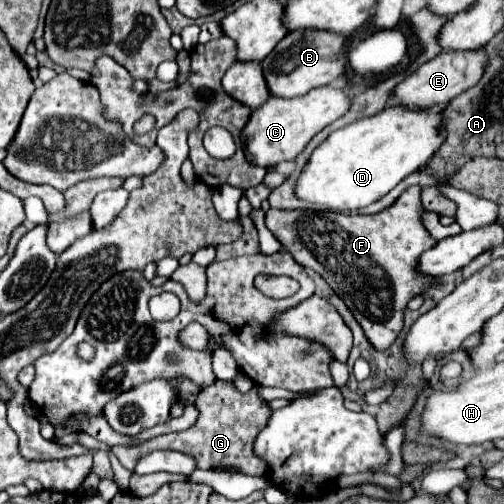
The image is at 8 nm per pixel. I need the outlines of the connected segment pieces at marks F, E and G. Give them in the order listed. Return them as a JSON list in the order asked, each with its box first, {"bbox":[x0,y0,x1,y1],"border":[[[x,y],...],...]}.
[{"bbox":[265,187,441,351],"border":[[[409,187],[405,189],[397,201],[373,215],[343,215],[333,211],[285,211],[285,209],[269,209],[265,213],[265,225],[267,229],[281,241],[281,245],[295,257],[295,261],[303,267],[311,267],[317,271],[329,287],[345,301],[345,305],[351,309],[359,325],[363,327],[365,335],[373,343],[375,349],[383,351],[393,345],[393,341],[399,337],[403,329],[403,311],[411,297],[421,295],[423,291],[437,287],[441,283],[441,277],[421,275],[417,271],[417,259],[423,251],[437,245],[437,241],[425,231],[421,223],[421,203],[419,203],[421,187]]]},{"bbox":[395,49,489,109],"border":[[[485,49],[441,53],[435,59],[421,65],[413,75],[409,75],[403,83],[397,85],[395,95],[399,97],[399,105],[405,105],[409,109],[435,109],[443,103],[447,105],[461,91],[467,91],[469,87],[473,87],[473,83],[479,83],[481,75],[485,73],[487,63],[489,59],[485,59]]]},{"bbox":[111,381,273,475],"border":[[[217,381],[199,393],[195,405],[199,409],[199,419],[191,429],[155,437],[149,443],[139,445],[139,447],[113,447],[111,453],[129,471],[133,471],[133,467],[141,455],[147,455],[149,451],[157,451],[157,449],[173,449],[173,451],[191,455],[197,463],[197,469],[235,465],[245,475],[265,475],[267,473],[265,461],[253,451],[253,439],[265,427],[265,423],[269,421],[269,415],[273,411],[269,407],[269,403],[257,395],[255,387],[247,395],[243,395],[231,383]]]}]

